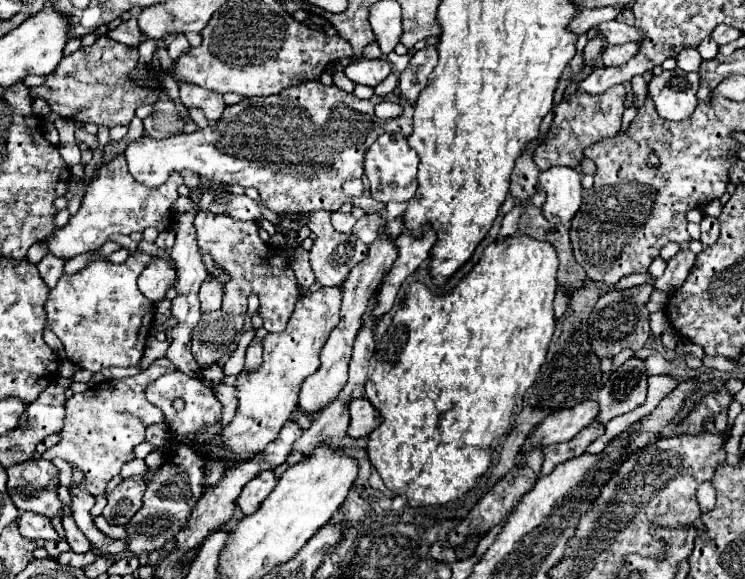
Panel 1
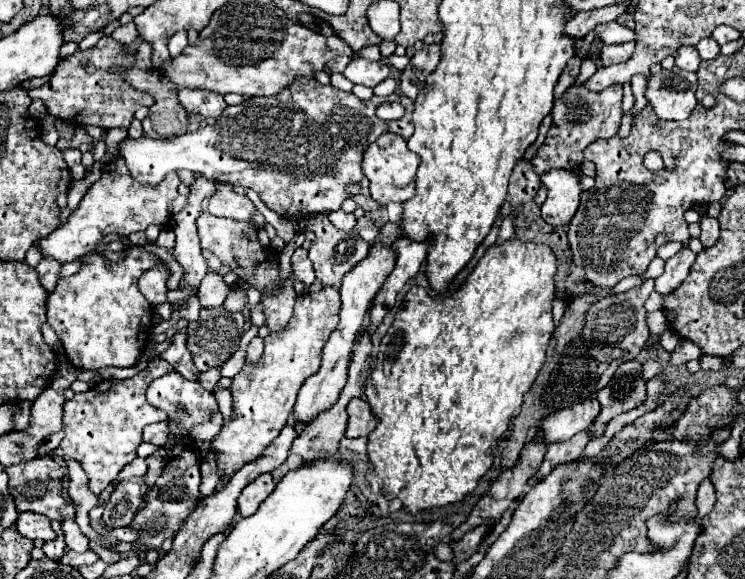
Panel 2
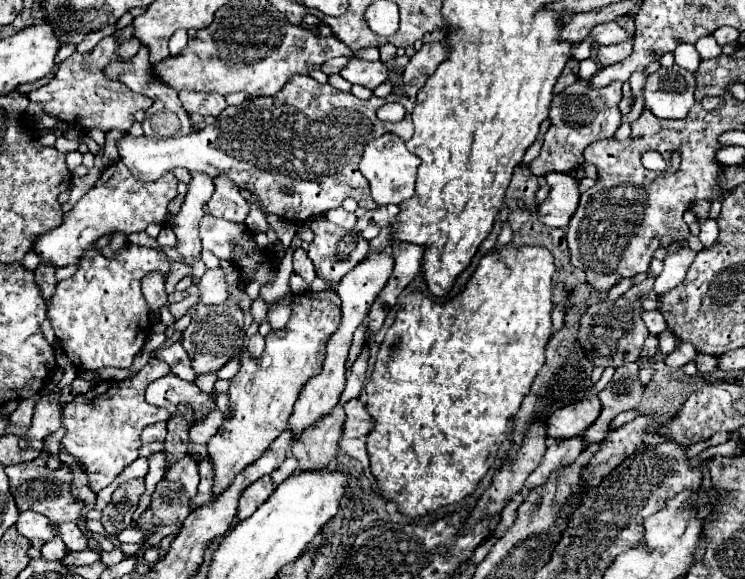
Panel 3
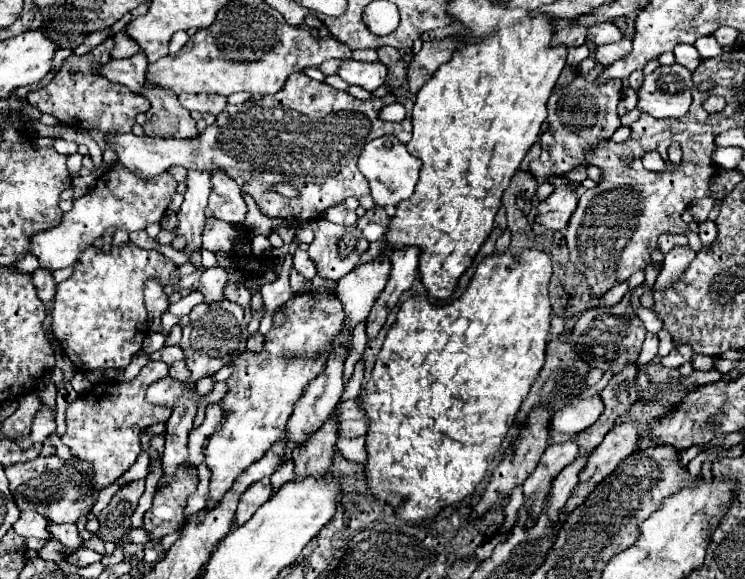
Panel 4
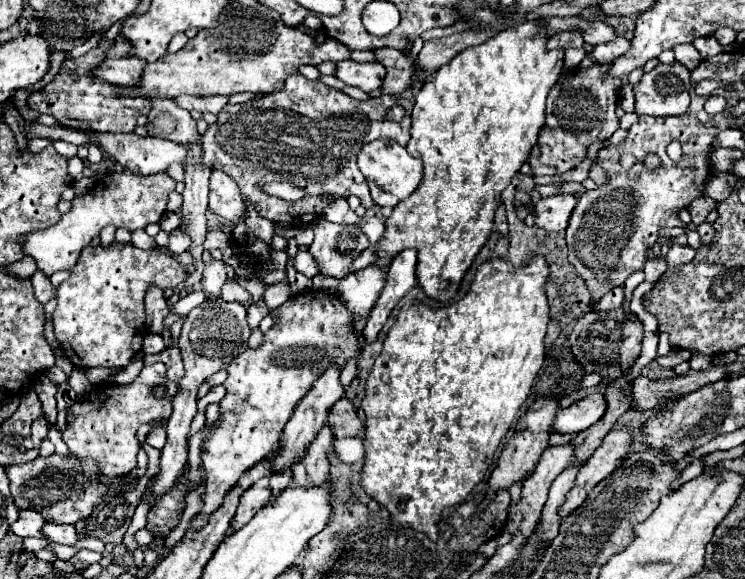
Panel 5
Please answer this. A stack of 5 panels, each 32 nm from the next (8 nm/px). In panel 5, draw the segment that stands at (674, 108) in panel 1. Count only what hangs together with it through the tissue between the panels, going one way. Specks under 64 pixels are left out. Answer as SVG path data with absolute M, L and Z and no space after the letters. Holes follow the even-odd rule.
M680 62L658 64L634 86L638 116L680 116L690 106L690 72Z

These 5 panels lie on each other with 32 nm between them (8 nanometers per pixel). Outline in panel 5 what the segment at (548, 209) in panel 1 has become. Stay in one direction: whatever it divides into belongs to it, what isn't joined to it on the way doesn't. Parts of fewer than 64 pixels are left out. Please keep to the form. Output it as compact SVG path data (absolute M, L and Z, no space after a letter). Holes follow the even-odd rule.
M558 194L552 198L540 198L534 206L536 226L546 232L564 232L574 206L576 206L576 198L566 196L566 194Z

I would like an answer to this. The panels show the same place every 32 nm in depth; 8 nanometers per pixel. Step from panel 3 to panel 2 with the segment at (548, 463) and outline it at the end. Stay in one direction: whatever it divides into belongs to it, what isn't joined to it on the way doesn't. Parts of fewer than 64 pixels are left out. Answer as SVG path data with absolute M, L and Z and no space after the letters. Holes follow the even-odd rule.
M580 432L576 436L572 436L570 440L566 442L554 442L554 444L548 444L548 450L546 450L546 456L544 456L544 462L540 464L538 472L532 476L532 484L542 480L544 476L548 476L558 464L568 464L572 460L576 460L584 446L590 442L590 434L588 432Z

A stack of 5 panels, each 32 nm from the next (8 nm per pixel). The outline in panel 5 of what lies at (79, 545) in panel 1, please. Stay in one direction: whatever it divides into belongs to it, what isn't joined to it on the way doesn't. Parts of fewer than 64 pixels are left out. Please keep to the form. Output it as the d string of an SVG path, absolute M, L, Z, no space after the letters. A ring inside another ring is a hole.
M46 522L42 526L42 534L46 540L52 540L56 544L76 544L78 542L78 534L76 528L70 524L54 524L54 522Z

